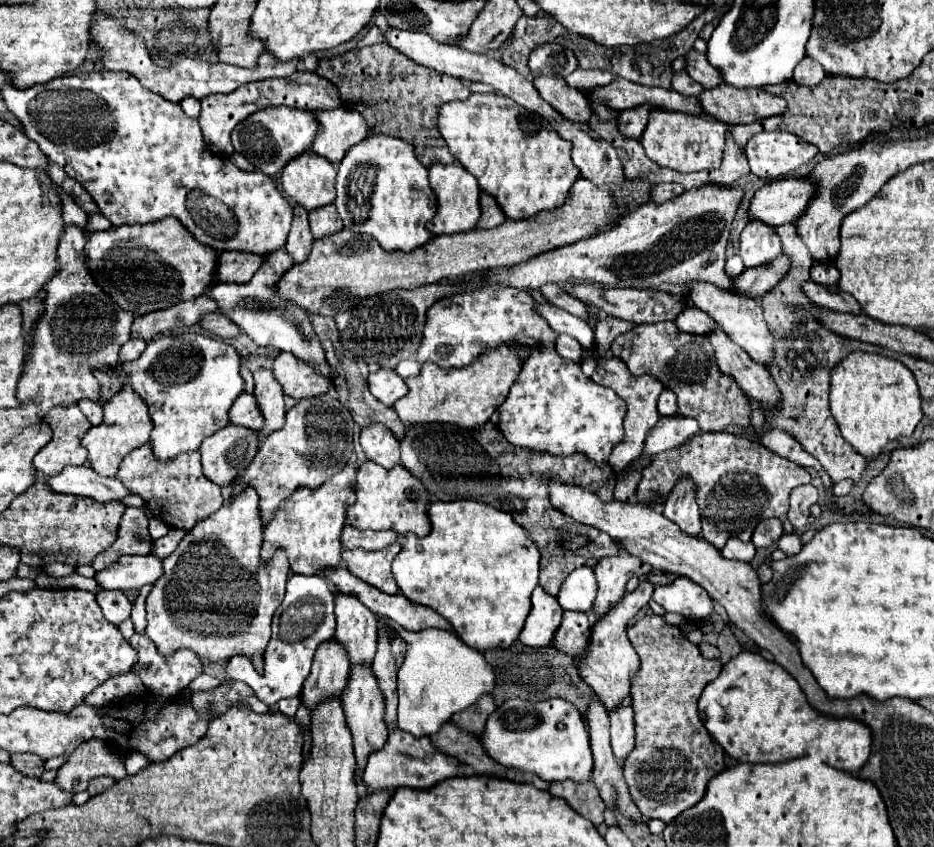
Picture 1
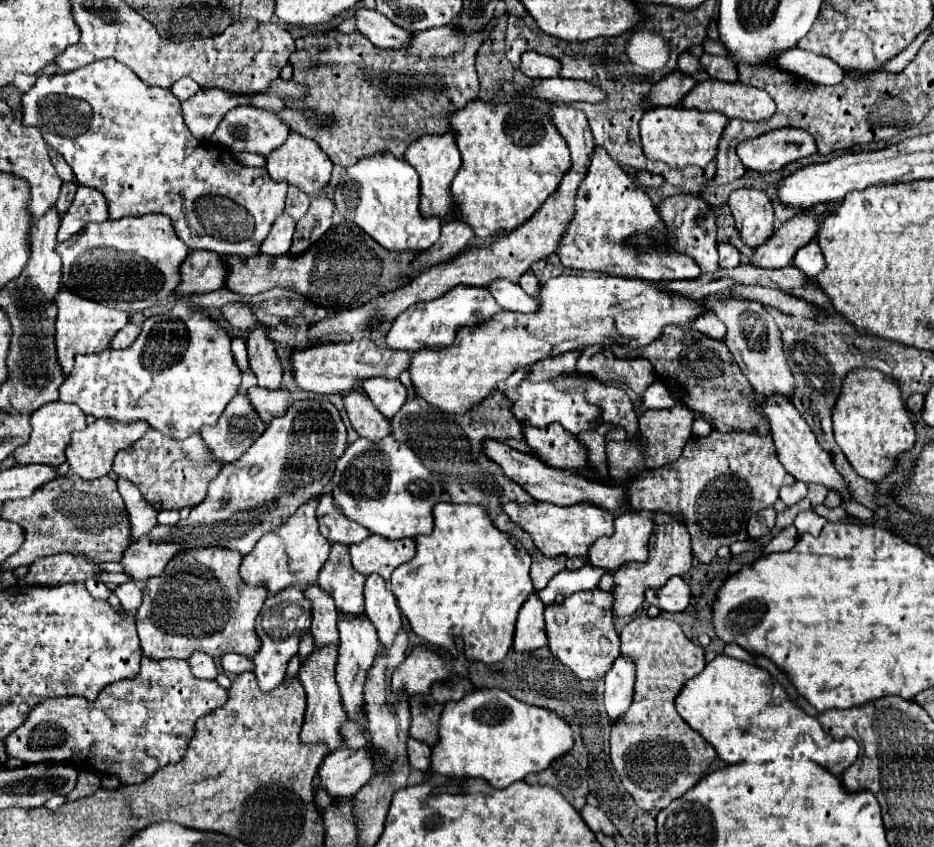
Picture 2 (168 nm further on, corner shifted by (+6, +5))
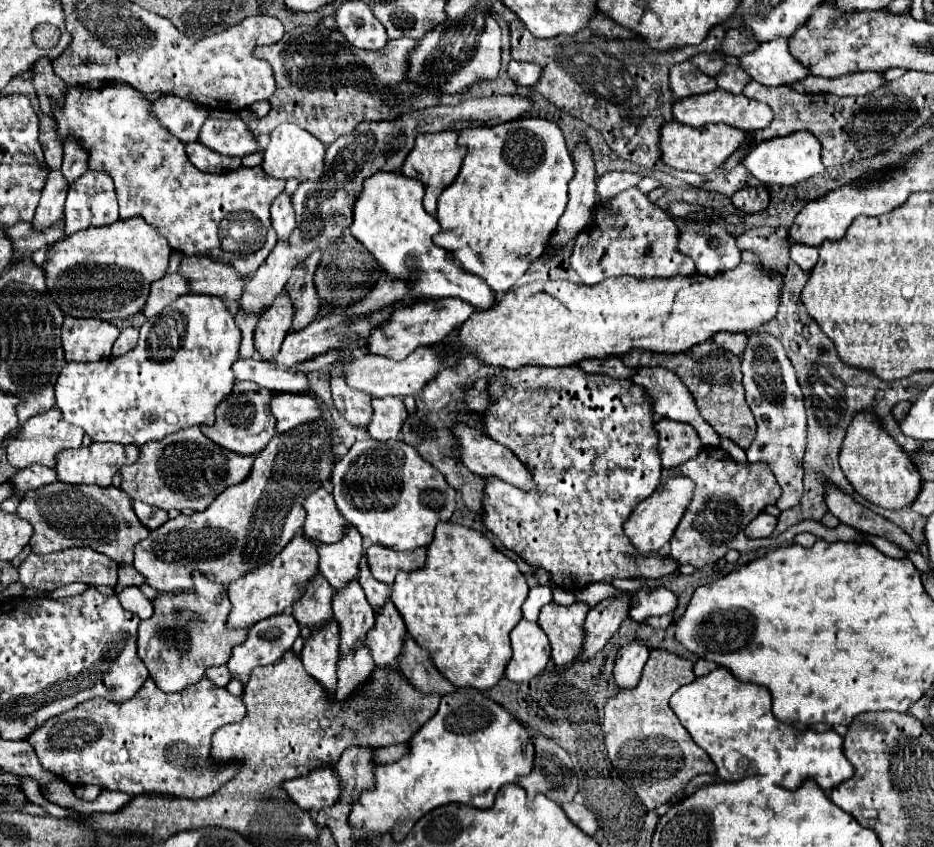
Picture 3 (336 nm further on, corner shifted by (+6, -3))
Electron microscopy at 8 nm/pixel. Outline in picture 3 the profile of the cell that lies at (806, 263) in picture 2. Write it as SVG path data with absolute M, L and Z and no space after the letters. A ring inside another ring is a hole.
M792 245L790 247L790 257L794 259L794 263L800 269L812 271L812 267L816 265L816 259L818 259L818 249L816 247L806 247L806 245Z

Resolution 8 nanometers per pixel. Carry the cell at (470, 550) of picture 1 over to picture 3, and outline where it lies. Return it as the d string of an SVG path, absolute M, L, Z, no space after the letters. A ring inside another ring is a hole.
M448 521L436 525L434 541L428 545L426 565L418 571L396 575L390 599L392 603L396 603L396 609L400 611L408 633L422 649L432 655L434 665L438 667L438 671L442 671L444 677L448 677L456 687L474 687L484 691L494 687L502 675L516 683L530 681L534 675L542 673L550 661L550 643L546 633L538 623L522 619L522 605L528 597L528 591L530 587L518 565L502 551L498 551L490 539L486 539L476 529Z

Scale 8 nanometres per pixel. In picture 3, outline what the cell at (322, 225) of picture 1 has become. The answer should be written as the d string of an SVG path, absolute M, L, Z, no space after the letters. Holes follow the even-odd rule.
M314 251L312 255L308 255L308 259L300 261L294 269L292 269L292 277L286 283L286 291L292 299L292 307L294 307L294 319L292 319L292 327L290 331L300 331L304 327L308 327L308 323L316 321L320 317L320 299L314 291L314 271L320 263L320 251Z

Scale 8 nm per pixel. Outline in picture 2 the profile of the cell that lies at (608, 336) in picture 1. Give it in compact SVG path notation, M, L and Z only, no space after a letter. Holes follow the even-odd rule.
M578 353L560 355L560 357L556 357L556 359L544 359L544 361L534 363L534 365L530 367L528 379L530 379L532 383L562 379L562 373L564 373L564 371L568 371L568 373L574 371L576 361L578 361Z

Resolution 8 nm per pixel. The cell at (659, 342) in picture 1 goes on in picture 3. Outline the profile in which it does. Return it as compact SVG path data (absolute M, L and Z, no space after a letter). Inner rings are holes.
M712 341L700 343L692 347L688 353L680 355L652 355L652 365L662 365L670 371L674 371L682 383L690 389L696 407L706 423L712 425L712 429L720 437L732 439L738 447L748 449L752 439L756 437L756 421L754 415L744 399L744 387L742 387L742 373L740 373L740 357L734 353L716 347Z

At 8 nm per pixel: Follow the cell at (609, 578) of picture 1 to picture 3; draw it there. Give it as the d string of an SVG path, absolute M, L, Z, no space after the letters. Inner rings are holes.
M674 477L668 481L664 491L656 491L638 503L638 507L632 511L632 515L624 523L624 535L630 539L630 543L638 549L642 557L648 557L654 551L660 551L670 541L690 499L692 499L692 481L686 477Z

